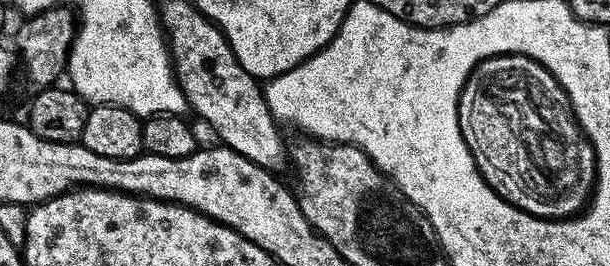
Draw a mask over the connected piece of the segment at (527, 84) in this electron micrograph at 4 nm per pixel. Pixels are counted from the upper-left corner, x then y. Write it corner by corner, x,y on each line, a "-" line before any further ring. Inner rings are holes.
494,55
474,68
458,98
460,133
472,153
474,164
478,166
478,172
498,196
539,219
568,219
587,206
594,189
594,173
576,173
576,177
570,179
569,173
558,172
554,163
568,158
569,155
571,158
572,149
577,148
584,136
578,120
572,114
566,90
556,85
549,95
547,91
550,79
547,72
534,69
538,71
521,79
517,71
518,63
515,56

